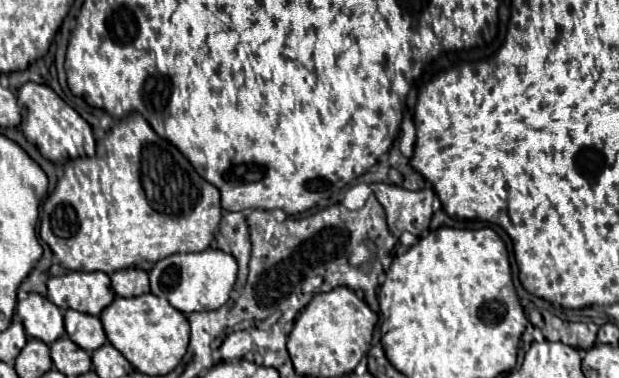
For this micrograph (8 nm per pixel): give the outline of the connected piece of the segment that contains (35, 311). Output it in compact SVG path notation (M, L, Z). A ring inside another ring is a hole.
M29 294L17 304L17 314L23 320L25 332L45 344L55 342L65 334L61 310L41 294Z

